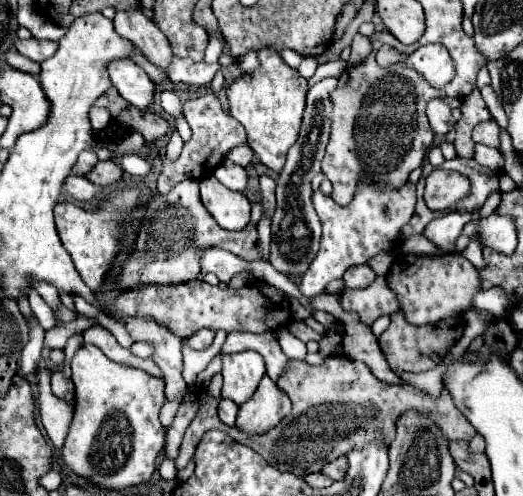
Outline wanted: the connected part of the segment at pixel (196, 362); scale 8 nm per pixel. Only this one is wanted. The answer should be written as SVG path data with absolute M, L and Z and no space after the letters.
M219 331L211 343L211 347L203 349L203 351L195 351L189 345L183 343L183 365L185 365L185 383L187 385L195 385L197 383L197 375L211 363L211 359L215 355L219 355L221 345L225 343L225 331Z

